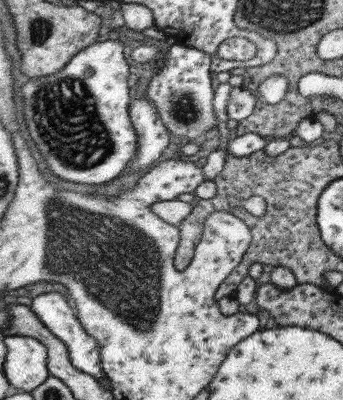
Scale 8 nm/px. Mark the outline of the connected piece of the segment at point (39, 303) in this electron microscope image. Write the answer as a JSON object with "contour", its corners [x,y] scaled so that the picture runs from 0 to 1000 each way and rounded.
{"contour":[[[152,728],[114,735],[93,748],[87,765],[96,780],[128,805],[128,813],[134,813],[163,843],[172,843],[192,858],[210,908],[227,923],[236,923],[245,933],[271,938],[286,953],[315,940],[300,920],[292,860],[248,825],[248,818],[230,800],[230,788],[216,788],[210,768],[198,763],[198,753],[192,753],[192,743],[187,743],[181,733]]]}

